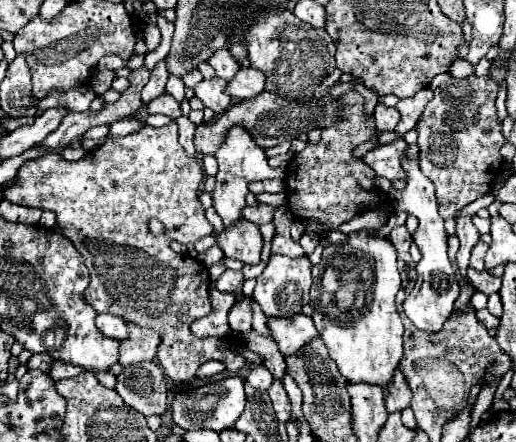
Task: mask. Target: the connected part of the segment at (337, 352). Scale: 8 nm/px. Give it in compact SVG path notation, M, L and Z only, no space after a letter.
M365 231L349 233L347 243L325 247L321 263L313 265L315 281L311 285L313 321L329 349L331 359L337 363L339 373L349 383L369 383L387 389L393 383L393 375L403 355L403 323L395 309L395 295L401 289L397 271L397 253L389 239L367 235Z

